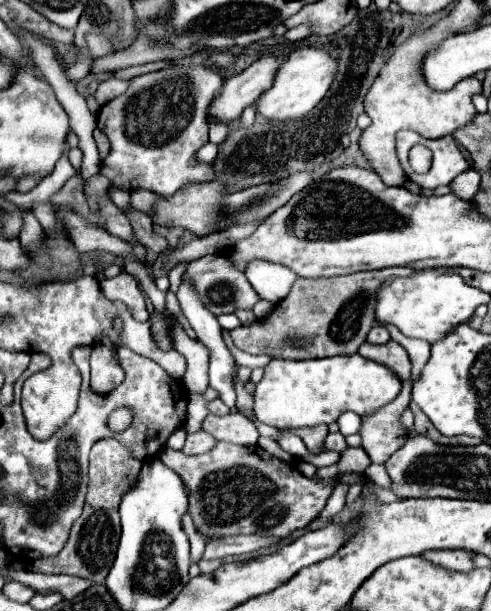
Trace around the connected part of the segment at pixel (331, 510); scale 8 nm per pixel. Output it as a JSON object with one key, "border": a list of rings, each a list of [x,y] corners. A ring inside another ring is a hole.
{"border":[[[338,484],[338,486],[334,488],[332,496],[328,498],[326,508],[324,508],[322,514],[320,514],[322,520],[330,520],[332,516],[336,516],[336,514],[344,508],[344,496],[346,496],[346,490],[348,490],[348,484]]]}

